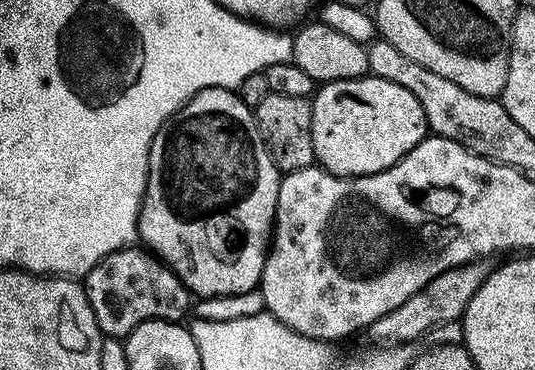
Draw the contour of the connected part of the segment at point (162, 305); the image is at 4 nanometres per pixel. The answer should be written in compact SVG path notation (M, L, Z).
M127 248L117 250L100 260L96 268L92 268L84 275L84 289L92 312L96 316L98 329L107 338L125 339L127 334L137 328L140 324L151 322L154 318L160 318L164 322L183 321L185 314L189 315L192 310L192 295L190 289L174 275L173 270L146 248Z

